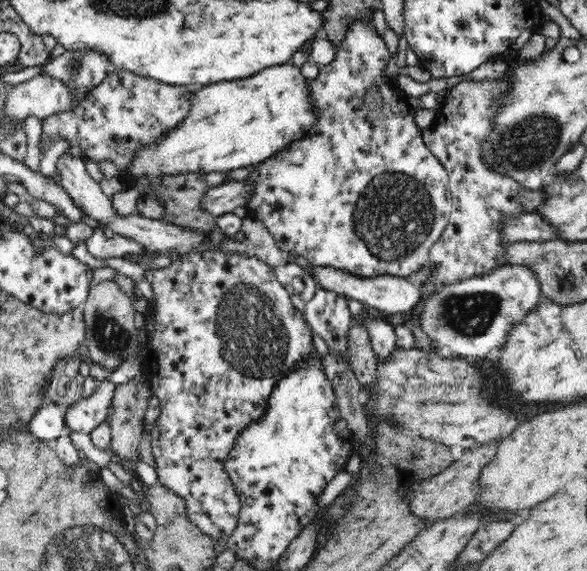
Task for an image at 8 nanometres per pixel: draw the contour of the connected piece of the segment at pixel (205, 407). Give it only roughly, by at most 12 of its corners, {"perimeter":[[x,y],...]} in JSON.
{"perimeter":[[255,255],[147,269],[155,472],[222,545],[225,472],[316,349]]}

